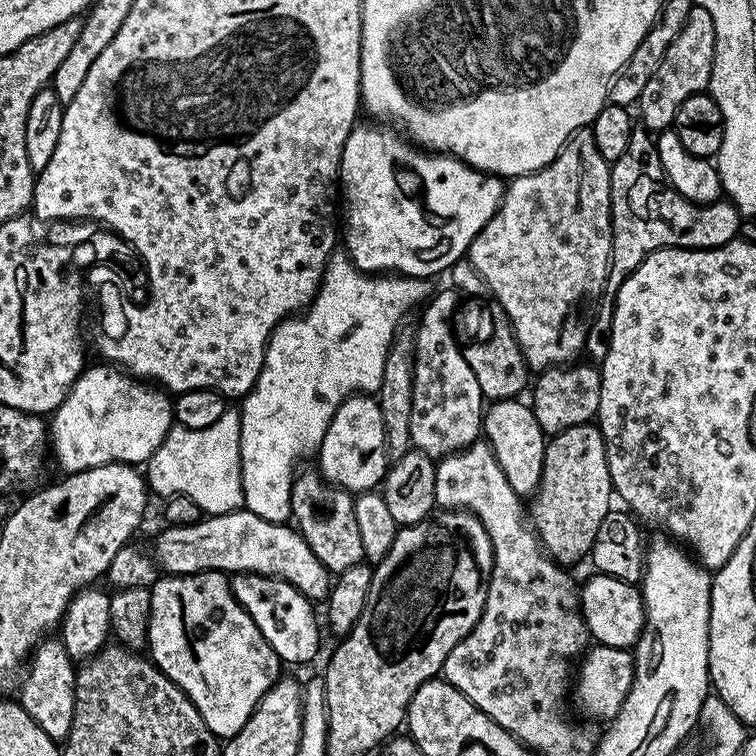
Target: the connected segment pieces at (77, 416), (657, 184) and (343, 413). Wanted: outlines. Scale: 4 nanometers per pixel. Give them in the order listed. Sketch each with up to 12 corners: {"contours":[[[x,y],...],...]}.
{"contours":[[[104,362],[51,413],[61,473],[143,465],[172,400]],[[633,127],[612,165],[612,258],[602,291],[663,248],[741,235],[727,198],[695,204]],[[349,396],[318,449],[320,475],[371,492],[389,467],[380,401]]]}

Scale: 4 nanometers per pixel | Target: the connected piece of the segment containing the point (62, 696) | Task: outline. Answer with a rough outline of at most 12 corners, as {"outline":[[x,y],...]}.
{"outline":[[59,637],[36,645],[18,703],[67,739],[76,668]]}

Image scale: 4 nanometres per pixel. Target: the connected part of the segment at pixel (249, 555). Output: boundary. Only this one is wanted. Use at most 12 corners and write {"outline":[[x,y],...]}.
{"outline":[[239,510],[164,526],[161,573],[256,572],[313,602],[334,576],[295,527]]}

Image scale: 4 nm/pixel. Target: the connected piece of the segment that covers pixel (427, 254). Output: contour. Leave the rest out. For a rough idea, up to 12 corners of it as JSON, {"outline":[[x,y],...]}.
{"outline":[[360,122],[338,184],[347,256],[433,278],[505,181]]}

